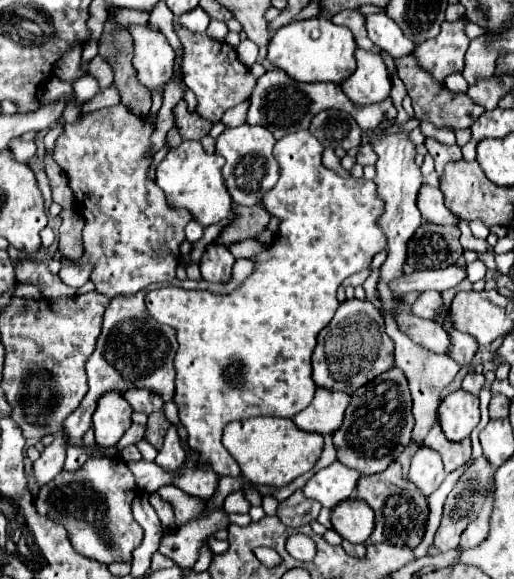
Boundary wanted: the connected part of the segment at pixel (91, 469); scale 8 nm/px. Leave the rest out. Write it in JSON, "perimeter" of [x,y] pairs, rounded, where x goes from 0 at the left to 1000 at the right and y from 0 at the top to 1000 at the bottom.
{"perimeter":[[[173,793],[165,803],[142,817],[119,813],[103,834],[91,834],[68,865],[72,886],[84,893],[103,896],[107,903],[123,907],[134,921],[138,941],[150,955],[193,965],[196,972],[220,972],[220,969],[255,969],[255,952],[274,941],[278,934],[278,914],[255,889],[255,865],[267,855],[267,834],[259,827],[259,817],[235,793]]]}

